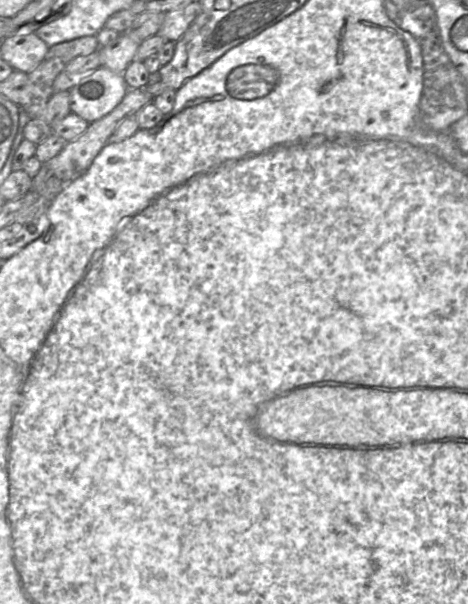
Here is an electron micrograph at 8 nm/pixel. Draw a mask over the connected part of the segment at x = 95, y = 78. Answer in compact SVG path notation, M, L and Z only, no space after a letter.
M99 67L69 91L71 113L94 123L110 114L128 91L123 74Z

